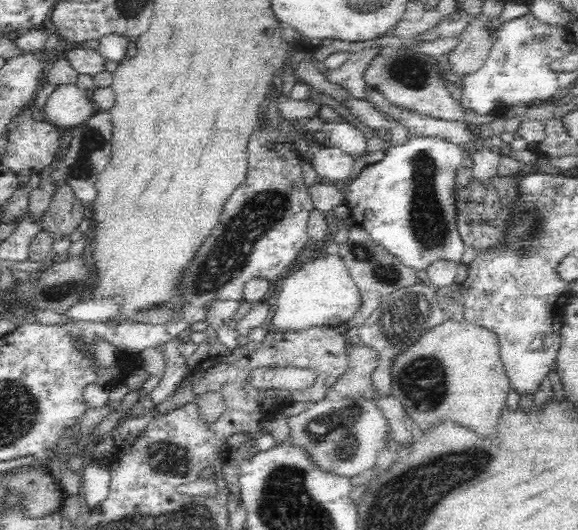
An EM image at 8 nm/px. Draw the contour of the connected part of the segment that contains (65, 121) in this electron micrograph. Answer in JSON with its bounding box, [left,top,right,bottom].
[44,84,95,127]

